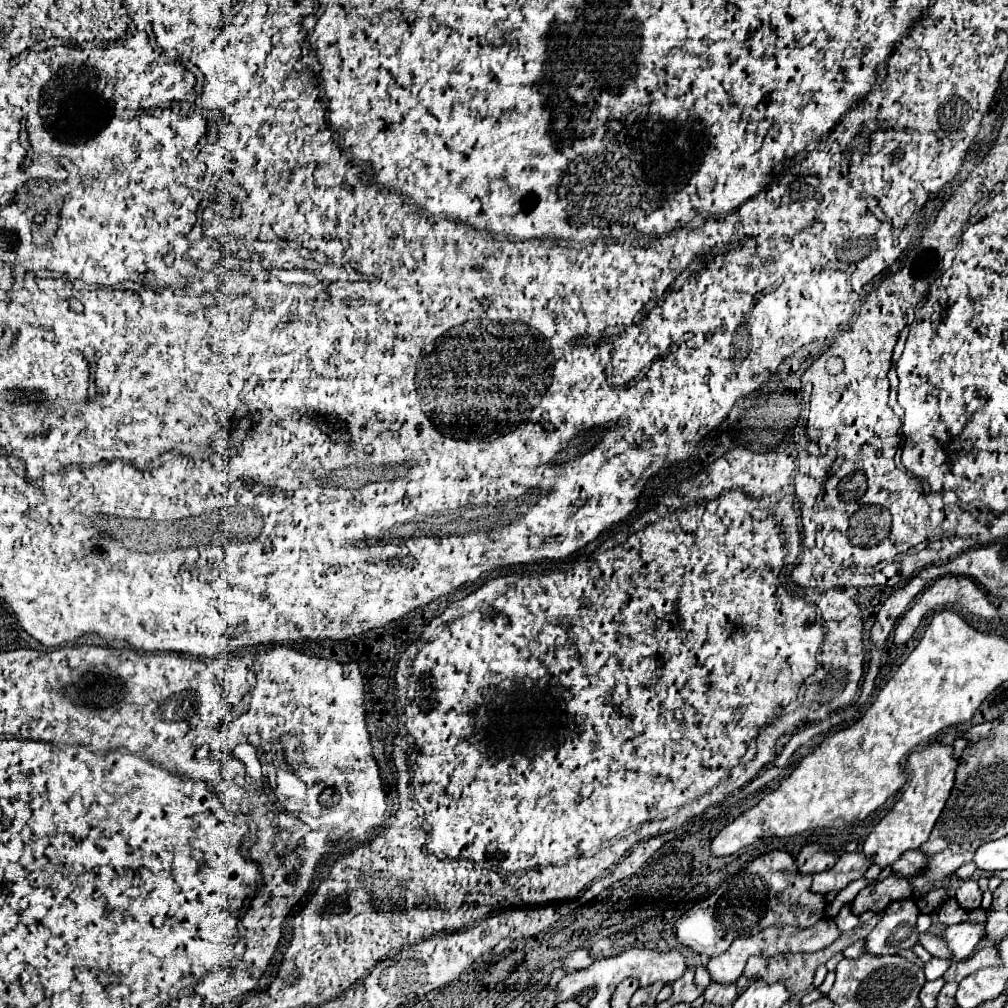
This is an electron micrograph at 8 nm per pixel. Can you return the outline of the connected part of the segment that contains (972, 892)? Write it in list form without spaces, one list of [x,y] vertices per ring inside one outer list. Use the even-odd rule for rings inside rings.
[[[966,879],[958,889],[956,889],[956,899],[962,909],[974,911],[982,903],[982,891],[978,889],[978,883],[972,879]]]

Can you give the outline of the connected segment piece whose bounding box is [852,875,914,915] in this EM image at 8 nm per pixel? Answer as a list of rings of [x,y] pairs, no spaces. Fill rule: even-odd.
[[[888,875],[886,879],[864,887],[856,899],[852,901],[852,913],[854,915],[862,915],[866,911],[874,911],[874,913],[882,913],[890,901],[900,901],[900,899],[908,899],[912,897],[912,885],[908,879],[900,877],[900,875]]]

